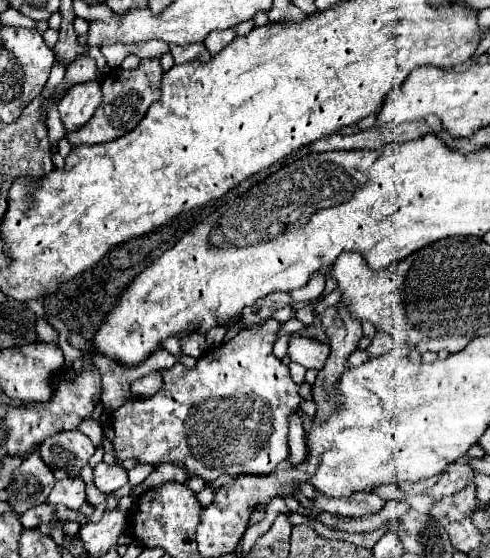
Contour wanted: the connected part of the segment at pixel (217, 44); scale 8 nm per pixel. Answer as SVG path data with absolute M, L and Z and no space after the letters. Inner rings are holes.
M245 20L245 22L241 22L241 24L237 24L237 26L233 26L233 28L229 28L229 30L221 30L221 32L211 32L209 36L207 36L207 40L205 40L205 46L209 48L209 52L215 56L217 52L221 52L235 36L241 36L241 34L247 34L251 28L255 26L255 22L253 20Z

